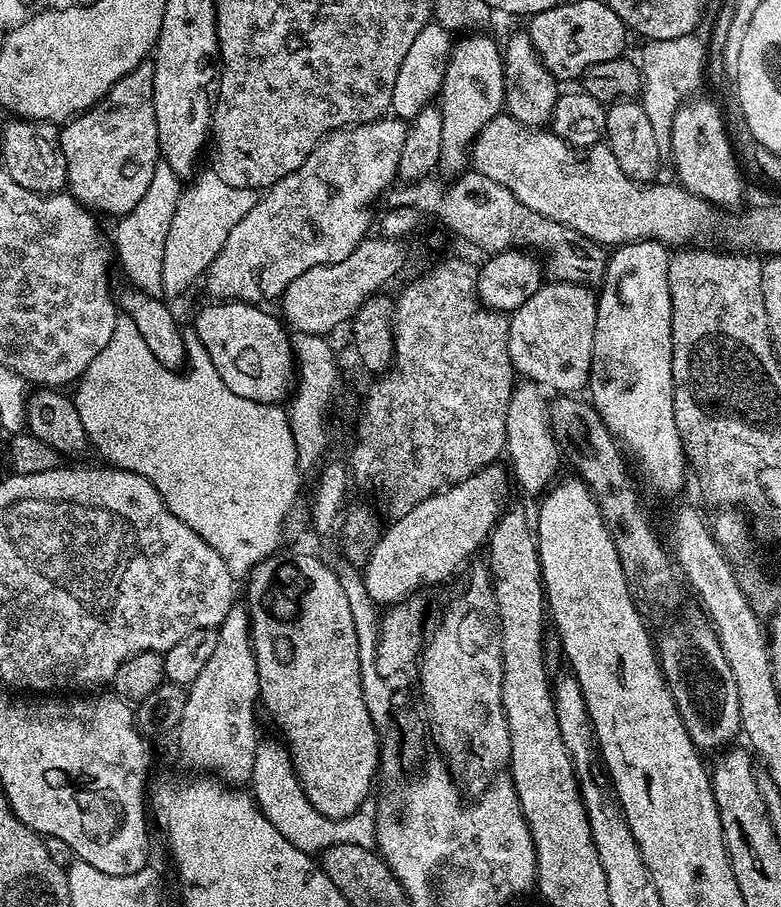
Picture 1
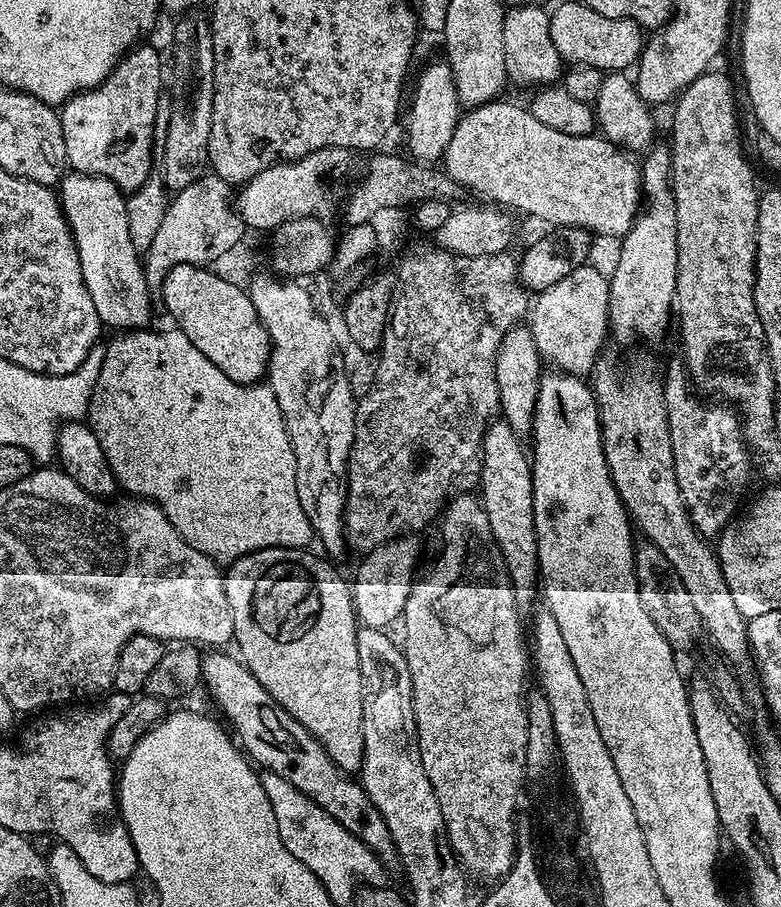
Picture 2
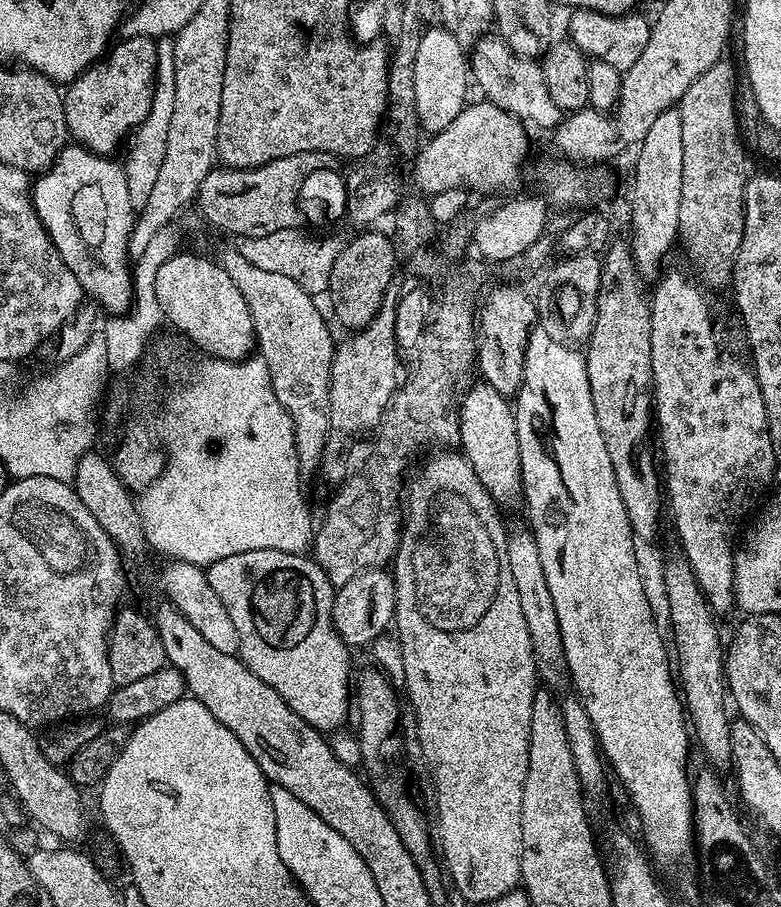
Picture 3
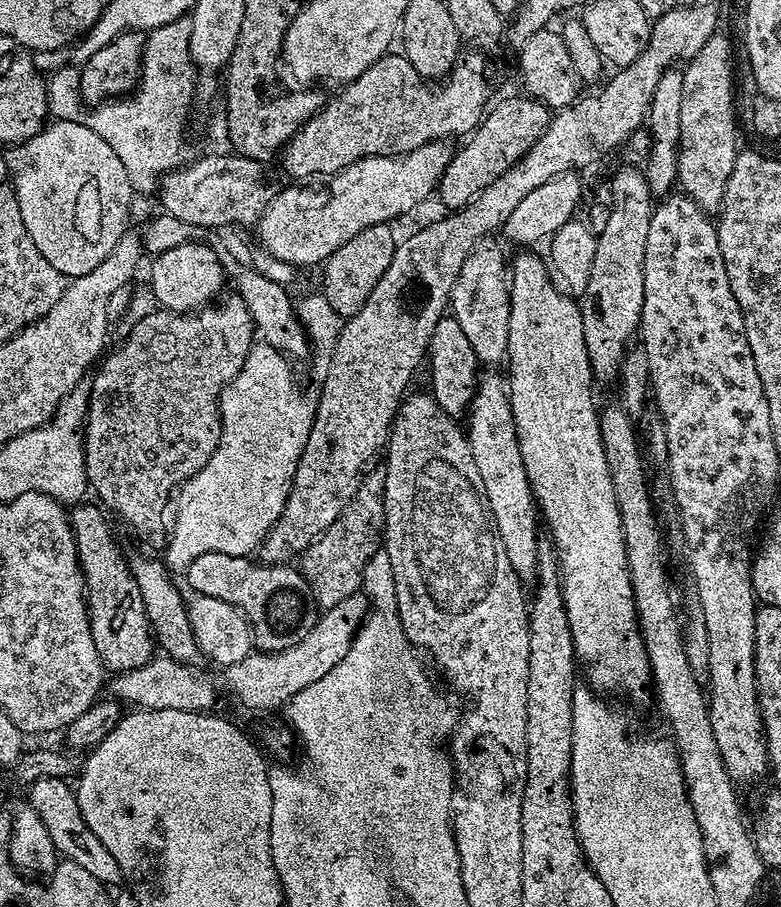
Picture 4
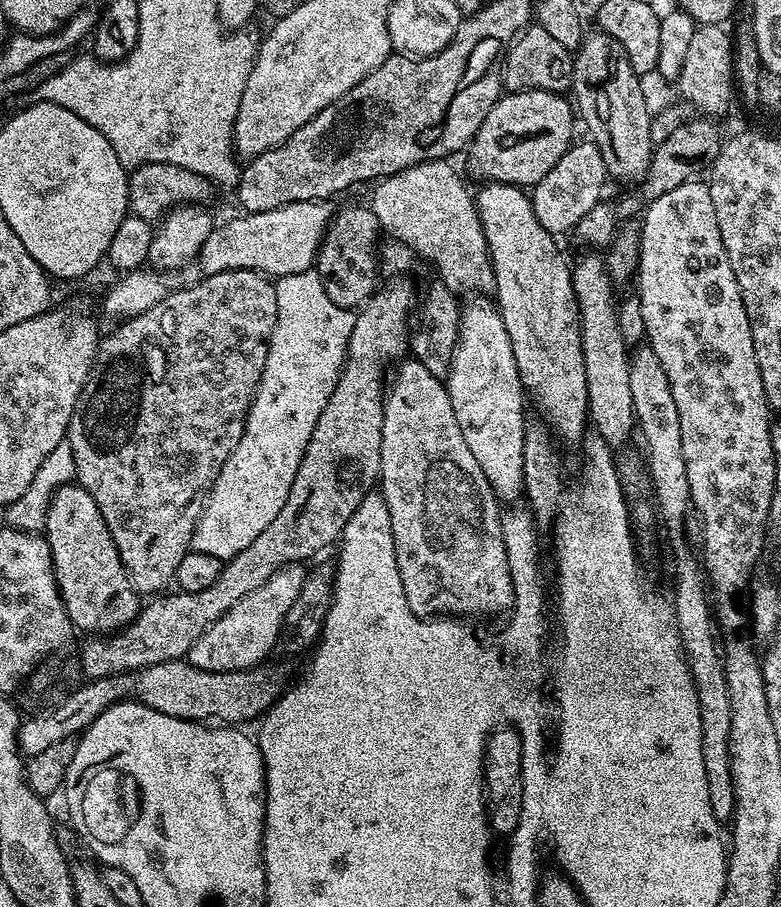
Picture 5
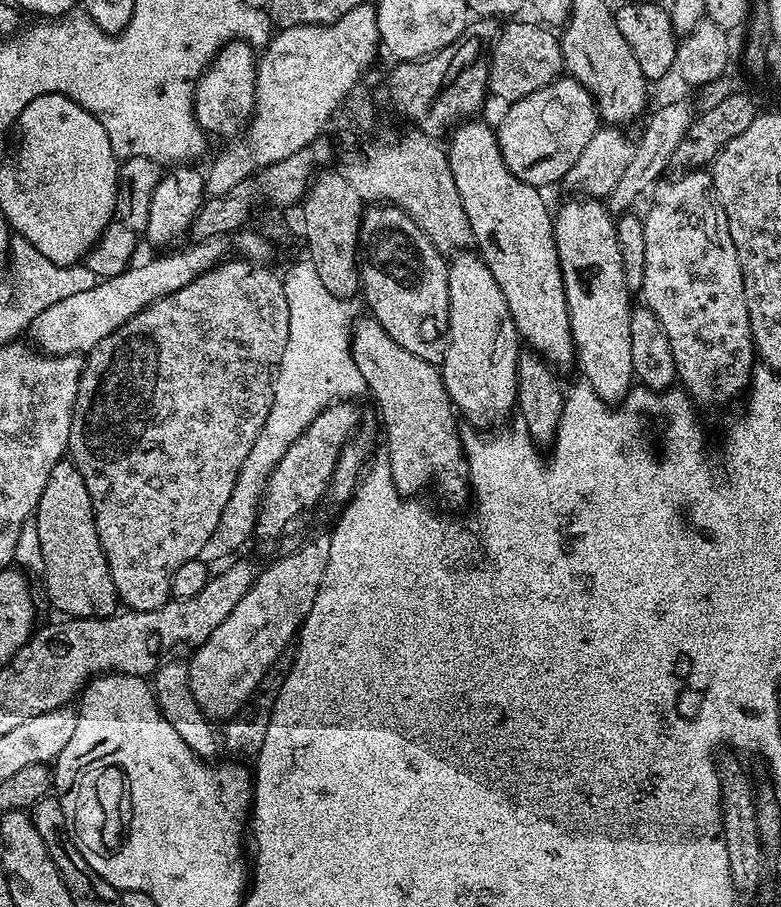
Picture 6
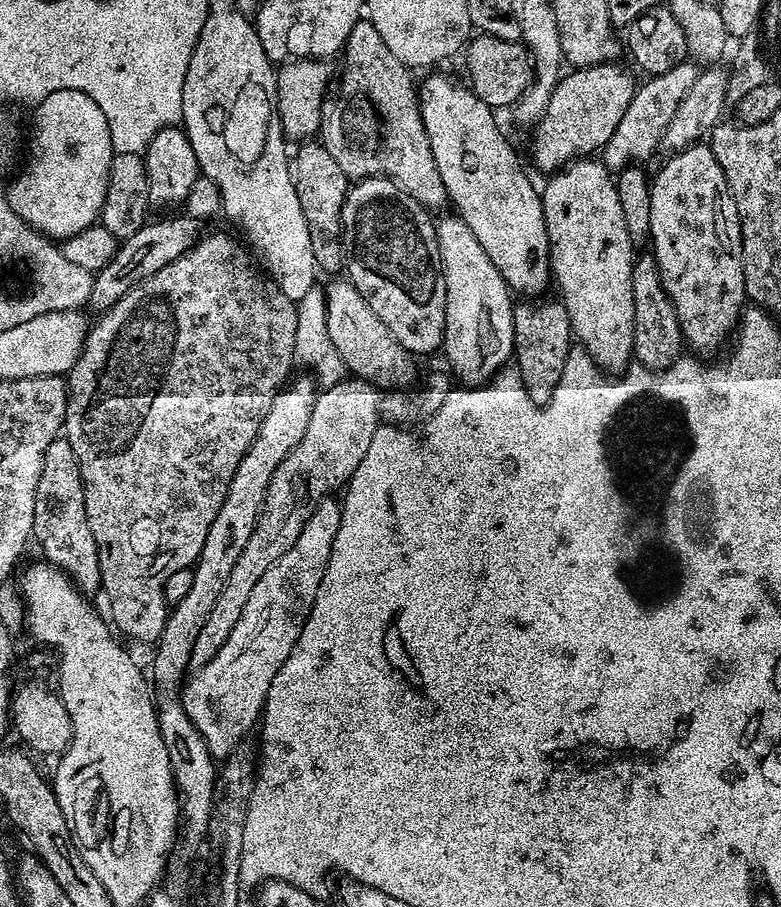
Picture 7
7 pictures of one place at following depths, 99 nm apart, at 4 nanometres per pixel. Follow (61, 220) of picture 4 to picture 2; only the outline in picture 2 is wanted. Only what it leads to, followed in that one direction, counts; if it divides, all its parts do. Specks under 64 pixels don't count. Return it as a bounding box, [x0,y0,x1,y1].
[58,172,154,330]

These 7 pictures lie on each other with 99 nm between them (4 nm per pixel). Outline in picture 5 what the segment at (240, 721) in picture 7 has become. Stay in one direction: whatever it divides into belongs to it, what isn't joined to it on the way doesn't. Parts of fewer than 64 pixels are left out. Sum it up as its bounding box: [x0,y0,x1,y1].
[188,563,305,672]

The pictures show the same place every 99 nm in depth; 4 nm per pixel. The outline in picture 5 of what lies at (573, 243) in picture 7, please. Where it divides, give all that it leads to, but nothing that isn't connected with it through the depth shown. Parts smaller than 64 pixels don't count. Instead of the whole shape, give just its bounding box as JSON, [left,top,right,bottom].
[571,254,638,450]

